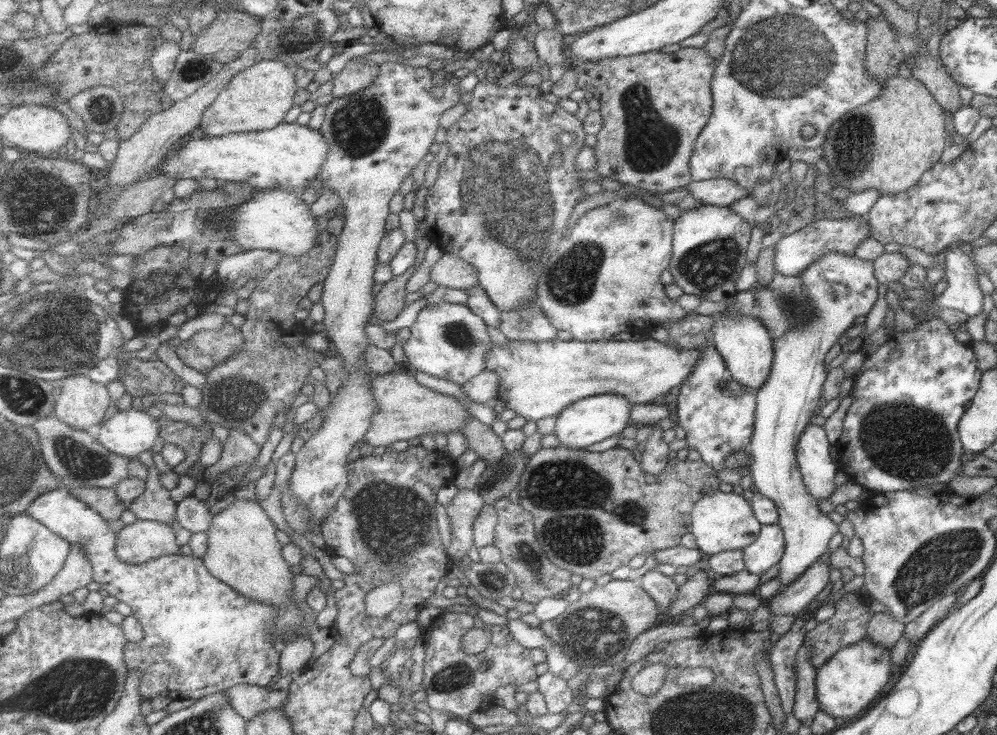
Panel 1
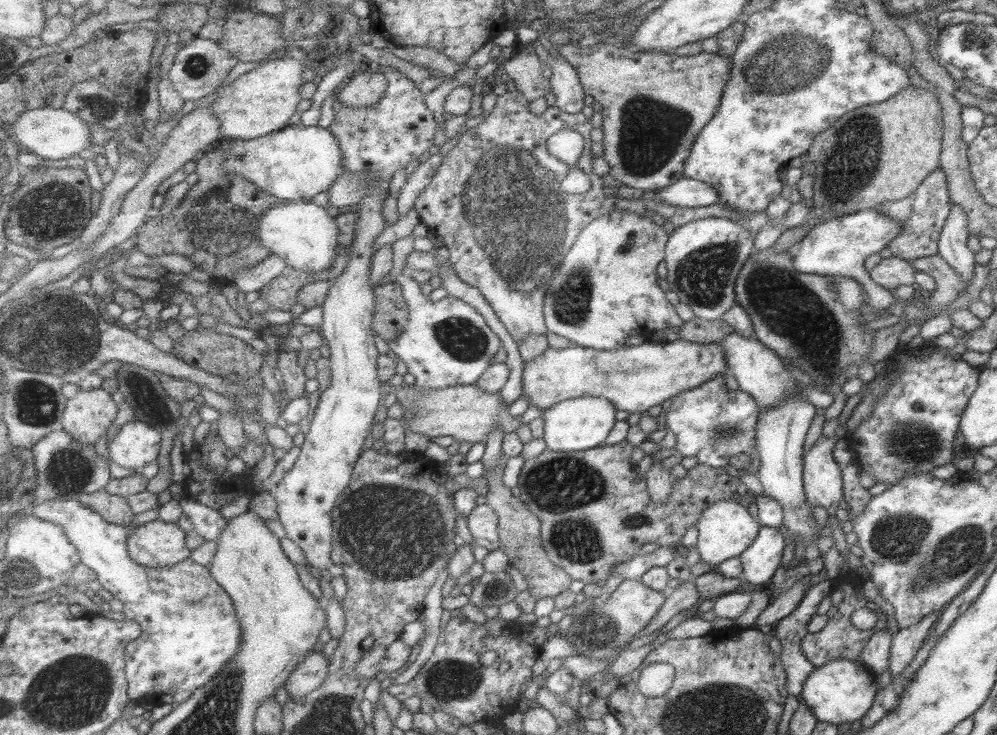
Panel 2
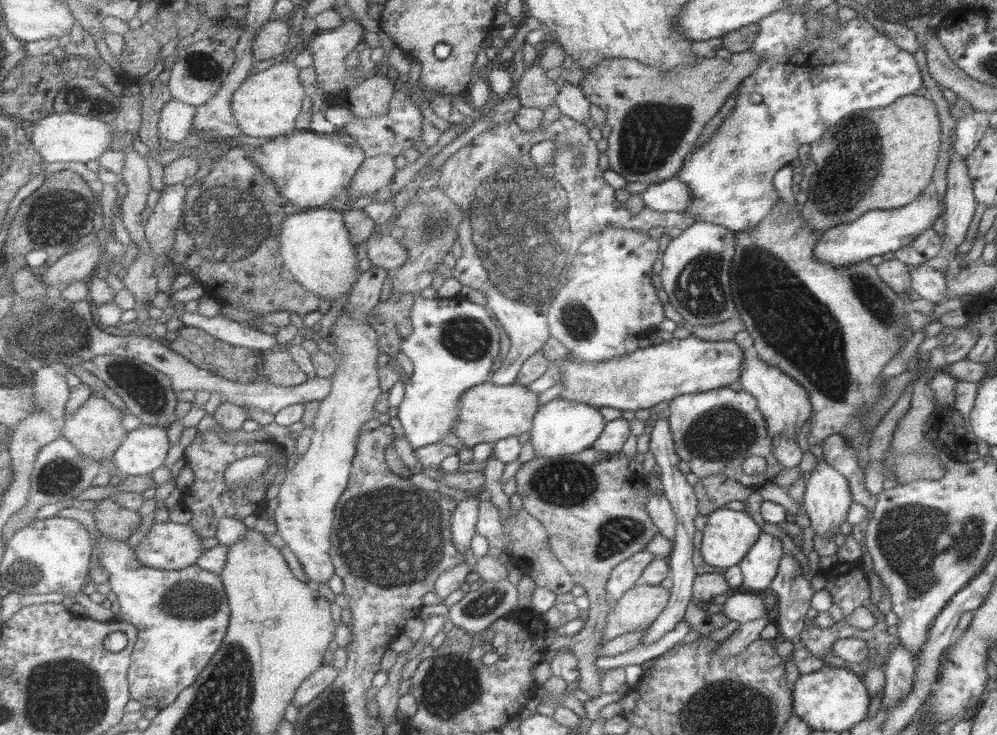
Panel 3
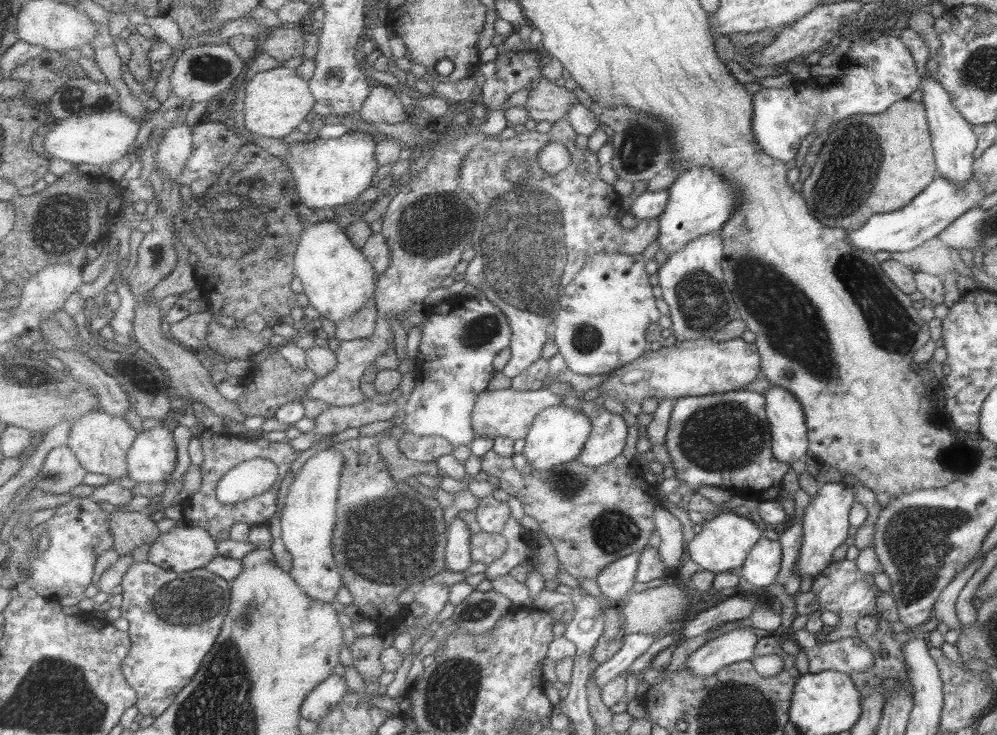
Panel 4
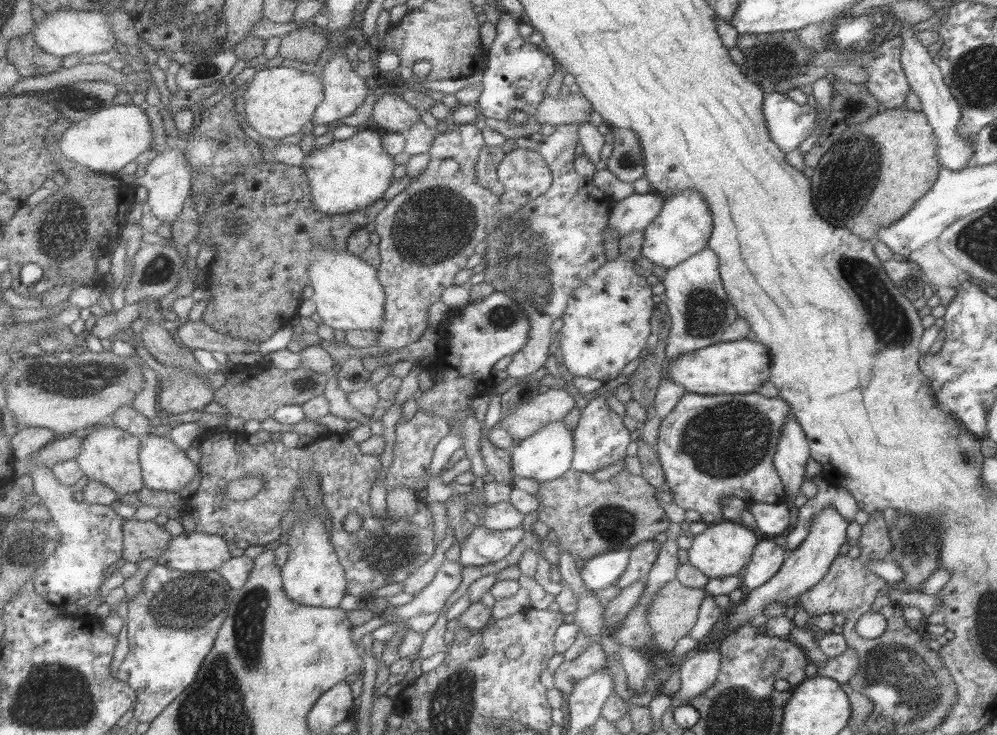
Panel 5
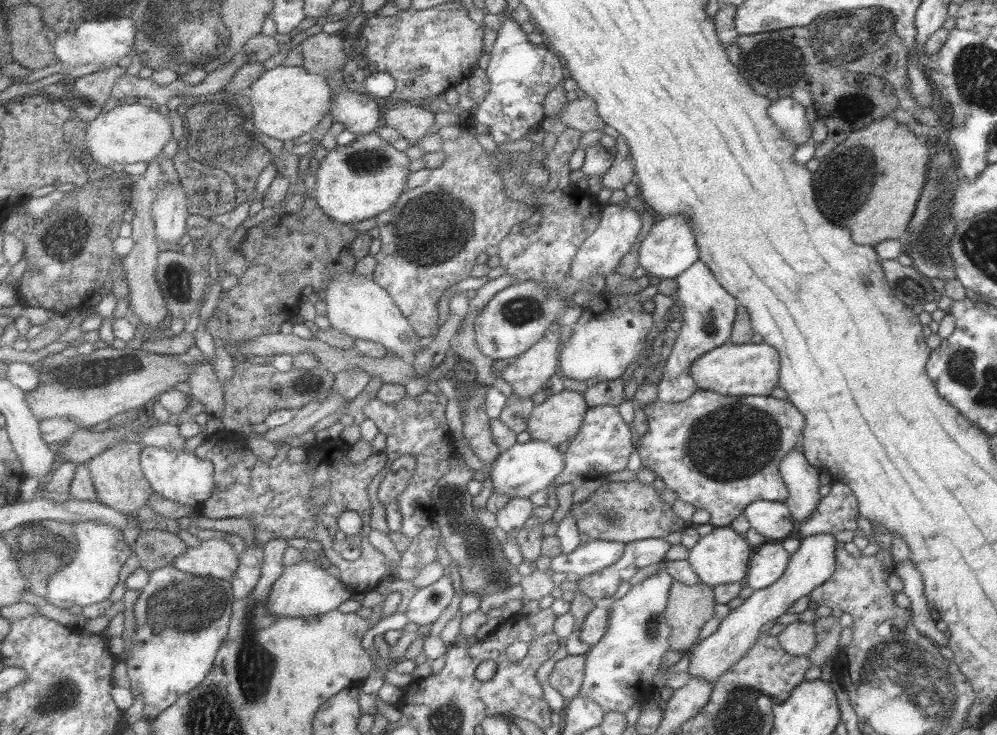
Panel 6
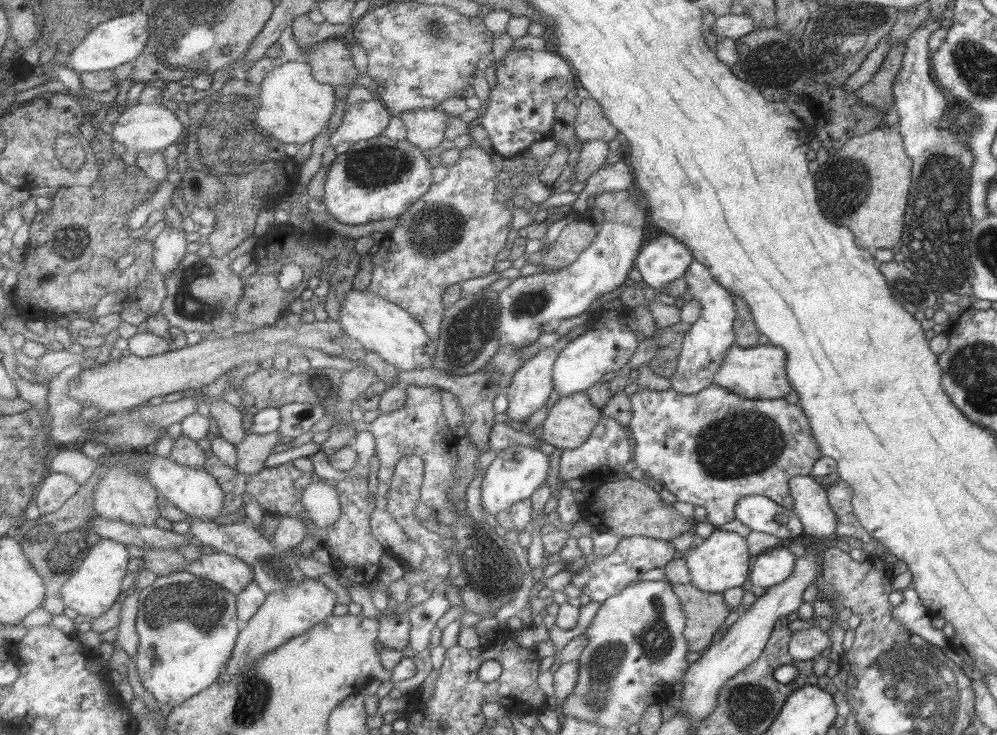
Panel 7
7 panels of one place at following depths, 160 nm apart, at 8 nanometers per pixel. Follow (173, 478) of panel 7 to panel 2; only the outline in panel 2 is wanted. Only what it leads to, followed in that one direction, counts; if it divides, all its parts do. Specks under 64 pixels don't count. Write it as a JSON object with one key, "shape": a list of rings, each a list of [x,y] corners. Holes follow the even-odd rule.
{"shape":[[[137,418],[125,423],[109,445],[110,458],[125,469],[141,472],[162,454],[162,432]]]}

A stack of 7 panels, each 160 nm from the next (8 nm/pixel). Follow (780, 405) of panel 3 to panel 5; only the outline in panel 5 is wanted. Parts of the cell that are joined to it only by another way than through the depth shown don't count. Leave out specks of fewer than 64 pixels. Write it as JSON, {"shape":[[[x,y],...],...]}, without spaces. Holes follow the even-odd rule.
{"shape":[[[788,412],[772,459],[773,467],[784,486],[784,498],[789,498],[783,500],[786,506],[793,505],[794,497],[799,494],[799,486],[804,479],[808,479],[805,463],[809,456],[807,439],[795,417]]]}

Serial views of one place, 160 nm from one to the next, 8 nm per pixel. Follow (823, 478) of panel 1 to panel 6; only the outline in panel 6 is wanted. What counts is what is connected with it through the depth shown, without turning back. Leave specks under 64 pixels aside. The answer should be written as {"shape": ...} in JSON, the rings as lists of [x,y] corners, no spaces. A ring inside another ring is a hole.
{"shape":[[[826,532],[801,538],[797,551],[790,554],[783,574],[773,584],[754,590],[750,596],[743,599],[741,605],[731,609],[729,614],[720,620],[717,630],[712,635],[691,646],[688,677],[703,679],[714,686],[717,679],[731,665],[737,663],[747,653],[747,649],[751,649],[759,628],[765,622],[785,614],[795,600],[807,596],[816,586],[823,584],[831,576],[835,566],[835,542],[833,534]]]}

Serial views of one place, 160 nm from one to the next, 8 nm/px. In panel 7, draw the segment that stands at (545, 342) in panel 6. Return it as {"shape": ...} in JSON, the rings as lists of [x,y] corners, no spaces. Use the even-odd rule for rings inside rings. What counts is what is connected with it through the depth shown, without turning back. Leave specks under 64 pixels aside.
{"shape":[[[542,348],[525,360],[515,371],[512,382],[505,390],[508,407],[506,416],[512,421],[526,420],[541,408],[551,392],[553,368],[558,353]]]}

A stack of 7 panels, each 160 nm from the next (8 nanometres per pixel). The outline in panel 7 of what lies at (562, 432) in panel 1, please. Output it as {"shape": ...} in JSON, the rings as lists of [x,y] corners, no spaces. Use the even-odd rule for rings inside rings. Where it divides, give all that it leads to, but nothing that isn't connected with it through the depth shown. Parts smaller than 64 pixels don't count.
{"shape":[[[508,446],[497,452],[496,459],[482,475],[482,507],[495,517],[500,512],[509,511],[512,504],[530,498],[534,490],[545,481],[549,470],[549,456],[542,454],[538,448]]]}

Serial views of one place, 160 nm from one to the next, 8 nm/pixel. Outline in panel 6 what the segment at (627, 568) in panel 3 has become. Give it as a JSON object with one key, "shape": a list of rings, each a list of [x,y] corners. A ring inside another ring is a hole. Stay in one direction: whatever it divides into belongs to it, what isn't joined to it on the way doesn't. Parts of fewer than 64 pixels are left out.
{"shape":[[[589,539],[578,544],[569,554],[559,553],[549,562],[554,572],[573,572],[580,576],[597,572],[613,564],[624,551],[624,544],[601,539]]]}

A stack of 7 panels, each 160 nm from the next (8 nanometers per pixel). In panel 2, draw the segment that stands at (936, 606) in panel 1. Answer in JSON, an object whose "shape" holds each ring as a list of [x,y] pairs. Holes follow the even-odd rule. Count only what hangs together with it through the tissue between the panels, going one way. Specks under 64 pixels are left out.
{"shape":[[[942,609],[936,610],[929,616],[924,616],[917,624],[899,629],[896,634],[893,634],[890,640],[888,668],[891,678],[901,675],[901,671],[911,663],[941,611]]]}

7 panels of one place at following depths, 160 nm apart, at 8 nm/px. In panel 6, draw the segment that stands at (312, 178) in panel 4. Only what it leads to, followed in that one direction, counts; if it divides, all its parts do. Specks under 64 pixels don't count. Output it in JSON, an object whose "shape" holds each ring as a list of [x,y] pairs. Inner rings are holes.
{"shape":[[[378,131],[358,136],[349,146],[328,151],[319,164],[315,198],[320,208],[339,223],[367,221],[391,211],[408,190],[407,182],[412,173],[411,158],[387,142]]]}

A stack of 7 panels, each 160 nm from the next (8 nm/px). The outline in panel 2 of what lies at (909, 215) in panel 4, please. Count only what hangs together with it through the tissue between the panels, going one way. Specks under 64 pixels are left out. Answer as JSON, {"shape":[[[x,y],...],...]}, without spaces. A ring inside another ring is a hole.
{"shape":[[[864,209],[852,214],[835,217],[811,228],[805,237],[793,249],[793,267],[799,272],[818,274],[819,276],[848,276],[852,278],[868,296],[869,309],[877,314],[895,302],[891,291],[873,282],[865,270],[864,260],[871,254],[879,253],[894,240],[902,224],[891,220],[889,216],[875,212],[875,209]]]}

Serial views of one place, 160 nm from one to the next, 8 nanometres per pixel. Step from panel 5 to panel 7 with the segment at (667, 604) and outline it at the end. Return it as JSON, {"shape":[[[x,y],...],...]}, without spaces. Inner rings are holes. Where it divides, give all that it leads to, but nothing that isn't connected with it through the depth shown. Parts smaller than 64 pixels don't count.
{"shape":[[[690,582],[672,583],[678,596],[686,621],[683,629],[689,652],[699,652],[711,645],[713,634],[727,618],[730,608],[725,604],[722,593],[701,592]]]}

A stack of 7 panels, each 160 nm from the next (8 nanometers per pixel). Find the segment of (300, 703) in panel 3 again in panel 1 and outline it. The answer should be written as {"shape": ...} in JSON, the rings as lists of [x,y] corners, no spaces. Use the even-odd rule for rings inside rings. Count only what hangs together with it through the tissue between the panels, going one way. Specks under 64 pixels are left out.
{"shape":[[[300,636],[295,640],[287,642],[287,645],[280,647],[281,653],[281,676],[283,679],[287,675],[302,675],[309,660],[313,659],[315,653],[315,643],[310,637]]]}

